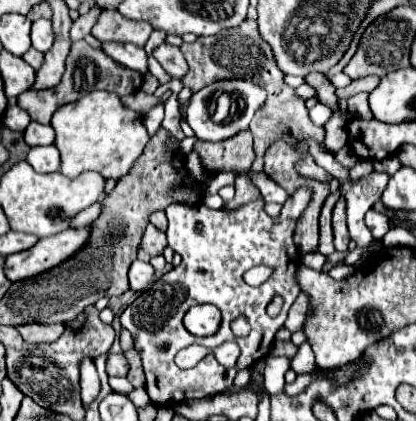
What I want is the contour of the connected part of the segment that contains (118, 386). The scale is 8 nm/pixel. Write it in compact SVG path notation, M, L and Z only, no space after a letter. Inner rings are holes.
M109 378L109 386L113 388L113 392L121 392L121 394L133 392L133 386L127 378Z

